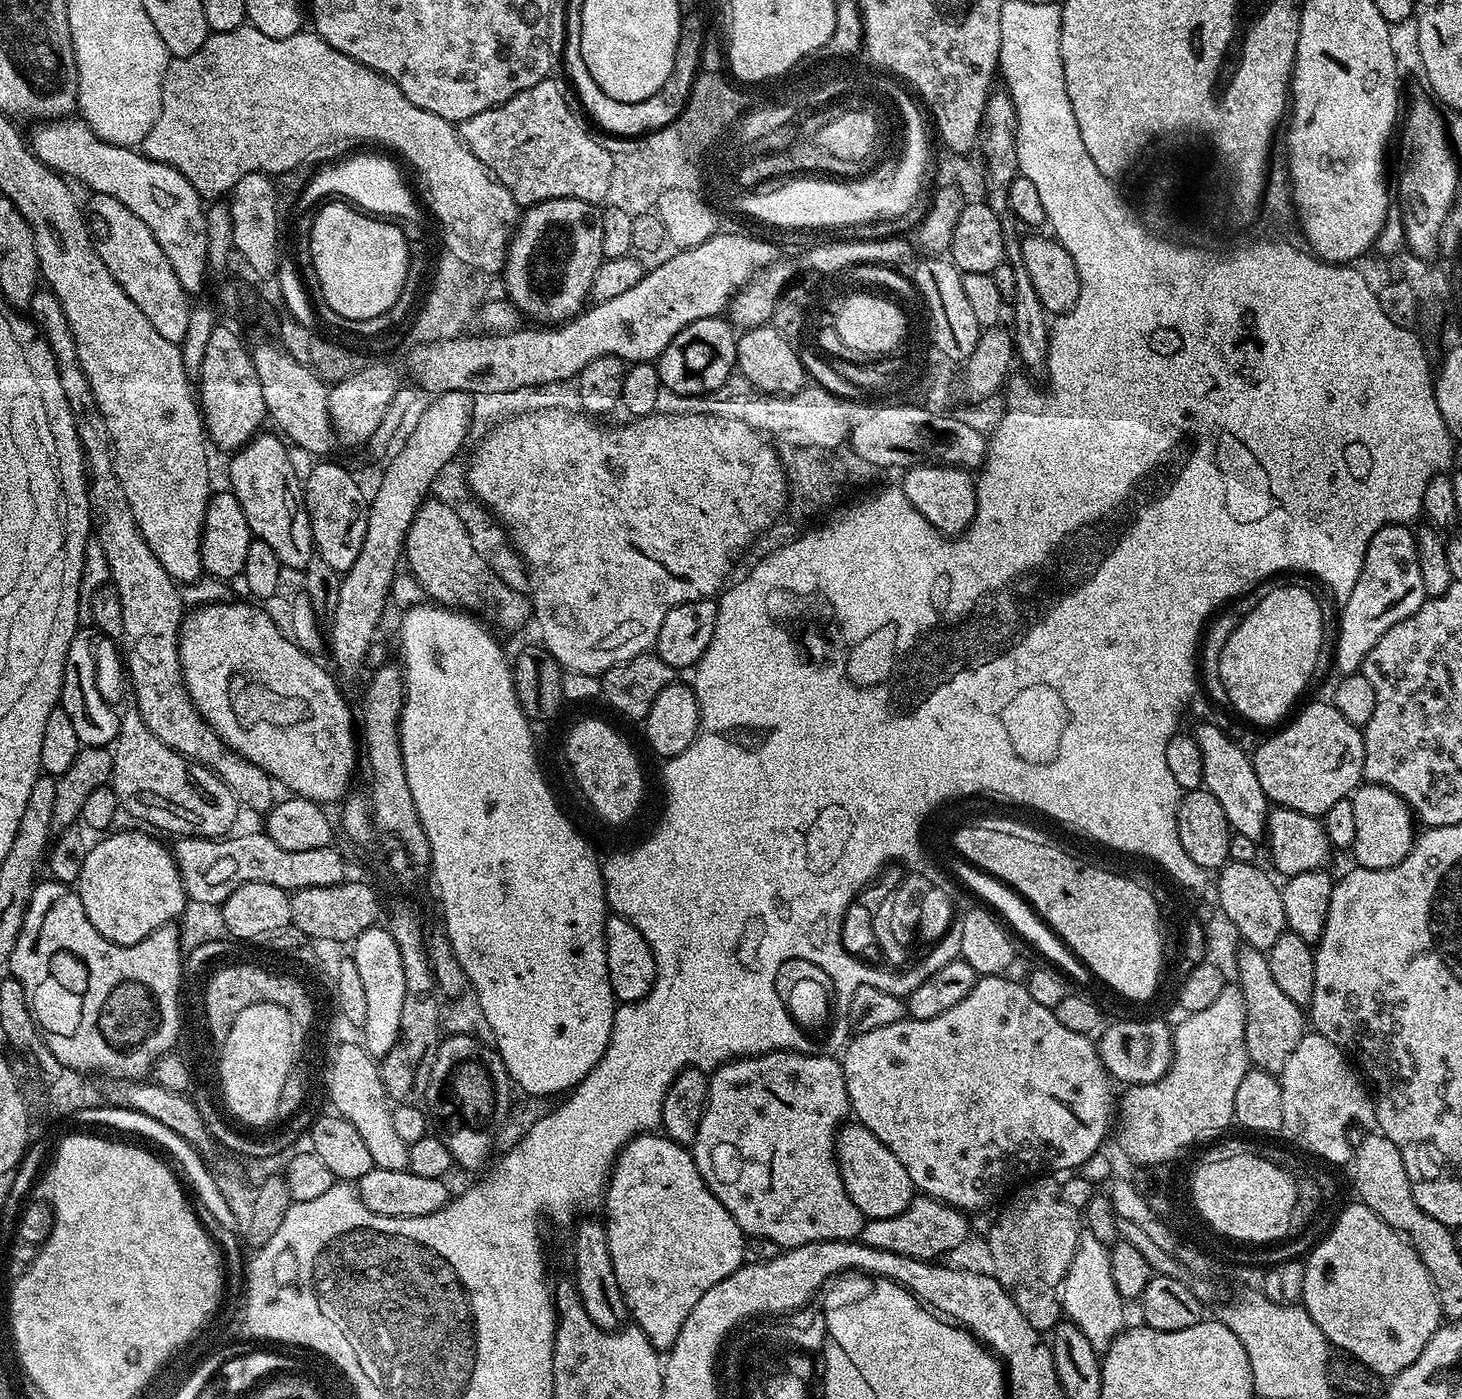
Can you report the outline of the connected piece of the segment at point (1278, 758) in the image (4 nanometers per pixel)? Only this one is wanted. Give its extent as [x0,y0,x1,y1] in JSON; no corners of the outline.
[1251,702,1364,818]

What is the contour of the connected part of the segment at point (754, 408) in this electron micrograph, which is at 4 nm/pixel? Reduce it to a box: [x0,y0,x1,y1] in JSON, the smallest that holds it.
[706,374,854,450]

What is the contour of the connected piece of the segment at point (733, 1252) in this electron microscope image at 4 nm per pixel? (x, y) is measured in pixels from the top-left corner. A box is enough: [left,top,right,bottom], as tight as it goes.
[602,1134,745,1350]

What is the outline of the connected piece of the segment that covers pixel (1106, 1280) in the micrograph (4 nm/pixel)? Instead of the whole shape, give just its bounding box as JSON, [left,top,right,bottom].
[1062,1230,1126,1350]

